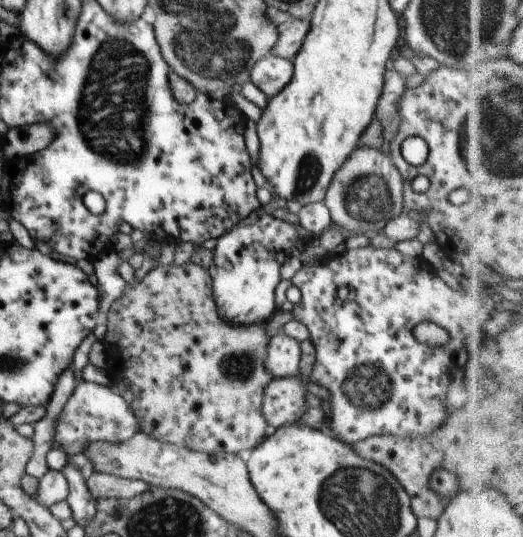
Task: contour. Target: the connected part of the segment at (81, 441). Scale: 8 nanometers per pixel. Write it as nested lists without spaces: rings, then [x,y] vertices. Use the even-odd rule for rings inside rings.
[[[79,382],[75,386],[71,398],[67,400],[63,412],[57,418],[55,424],[55,436],[53,436],[53,448],[64,450],[67,456],[76,454],[81,457],[83,450],[91,442],[123,442],[135,436],[141,430],[139,420],[135,418],[131,406],[107,385],[92,382]]]

